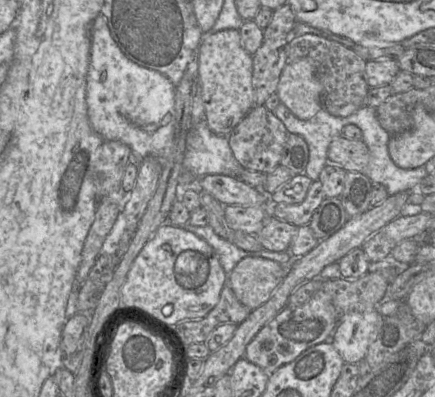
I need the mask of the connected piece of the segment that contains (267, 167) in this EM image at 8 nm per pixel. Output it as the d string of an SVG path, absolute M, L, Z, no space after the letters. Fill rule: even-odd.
M264 105L254 106L228 135L229 146L236 160L245 169L269 173L282 158L288 131L283 122Z

